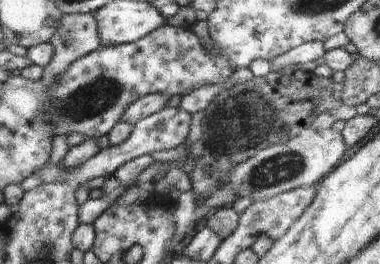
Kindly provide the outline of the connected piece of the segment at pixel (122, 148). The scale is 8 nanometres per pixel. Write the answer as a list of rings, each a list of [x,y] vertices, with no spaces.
[[[163,107],[159,112],[139,119],[139,122],[134,124],[133,130],[125,142],[104,148],[103,151],[99,151],[81,166],[67,171],[62,167],[62,162],[55,166],[47,164],[37,172],[37,175],[43,183],[72,184],[76,187],[97,176],[110,177],[117,168],[127,161],[143,155],[150,155],[151,152],[156,150],[171,150],[171,148],[181,146],[186,141],[190,122],[191,113],[187,113],[180,107]]]

